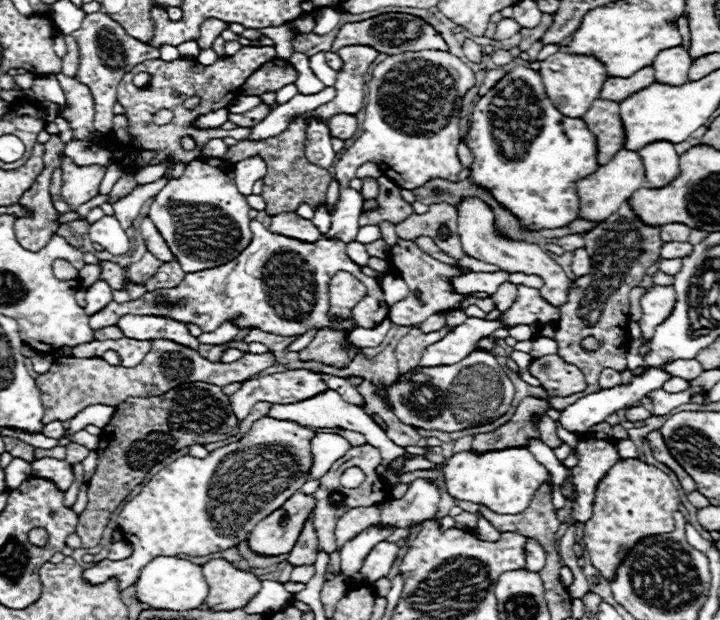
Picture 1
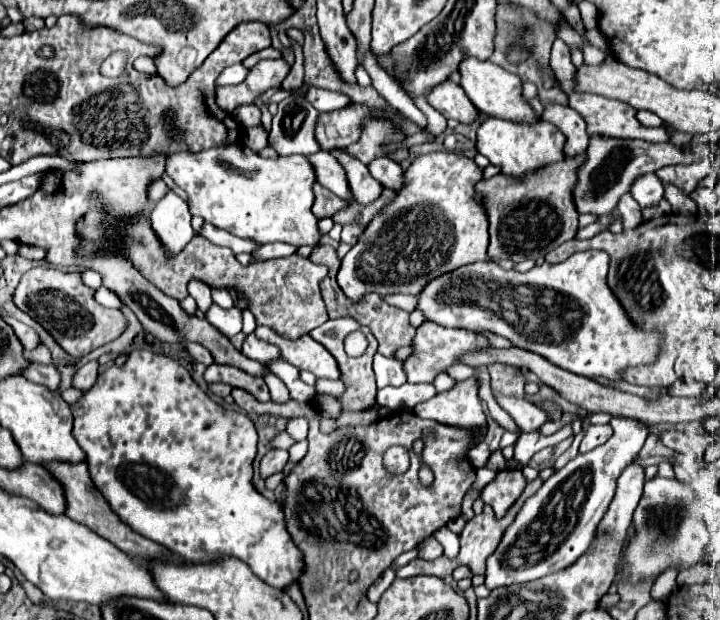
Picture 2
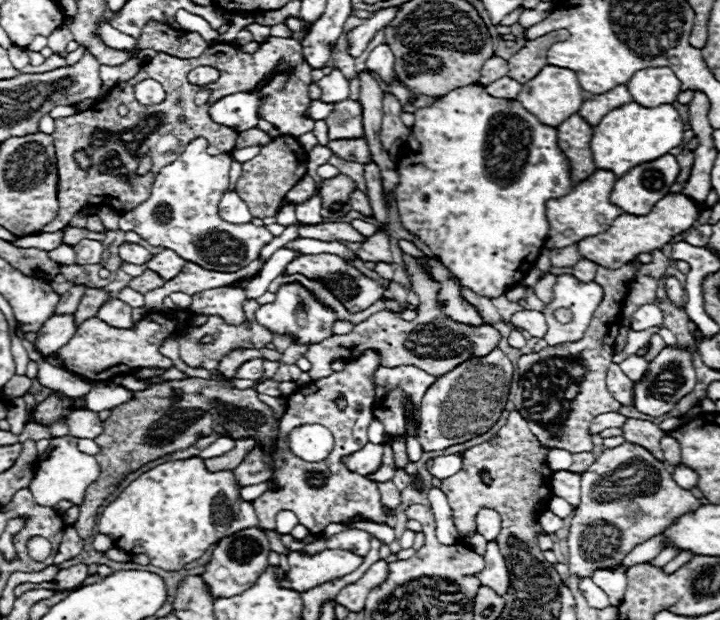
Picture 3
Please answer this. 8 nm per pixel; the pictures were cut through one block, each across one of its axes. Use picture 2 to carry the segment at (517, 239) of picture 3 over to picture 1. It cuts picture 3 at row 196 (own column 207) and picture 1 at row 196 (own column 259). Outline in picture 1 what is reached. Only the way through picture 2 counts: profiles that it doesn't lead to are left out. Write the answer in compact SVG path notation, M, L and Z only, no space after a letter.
M524 66L510 70L488 94L484 94L476 102L472 110L470 130L464 136L464 144L474 154L474 162L470 166L470 182L488 190L494 200L510 210L520 220L520 226L528 230L562 228L576 220L576 182L598 170L594 134L582 120L564 118L546 96L540 74Z

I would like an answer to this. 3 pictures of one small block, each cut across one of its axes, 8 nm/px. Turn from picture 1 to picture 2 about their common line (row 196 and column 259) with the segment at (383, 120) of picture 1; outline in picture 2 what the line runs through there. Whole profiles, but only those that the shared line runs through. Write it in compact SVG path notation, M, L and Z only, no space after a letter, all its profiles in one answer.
M248 334L246 340L244 340L244 344L242 344L242 354L248 354L252 358L272 358L276 354L274 358L278 358L280 350L274 348L272 344L256 338L254 334Z

